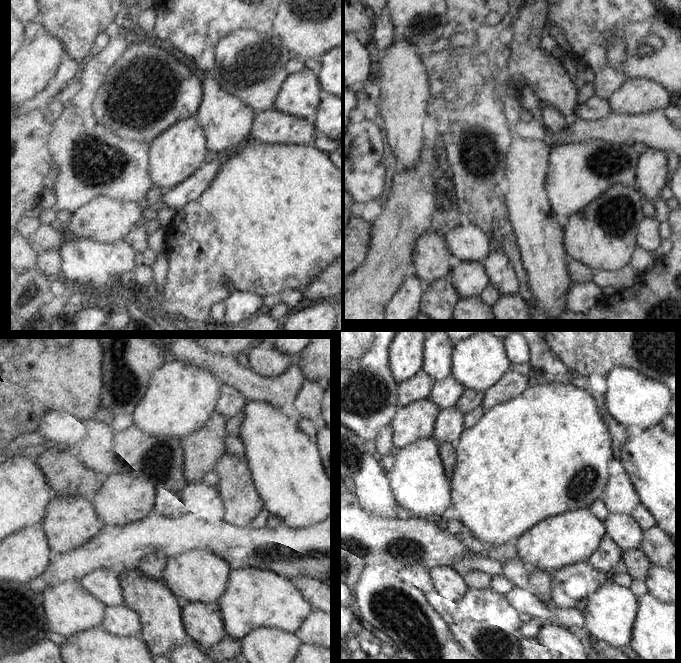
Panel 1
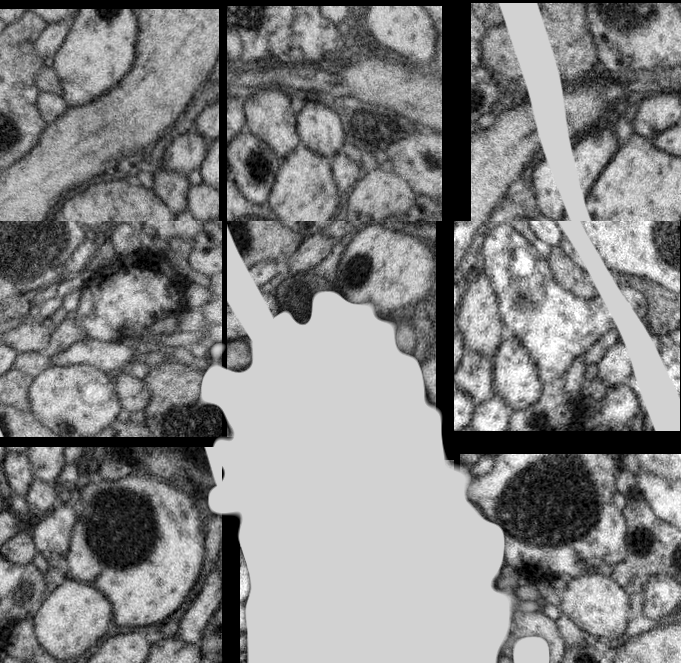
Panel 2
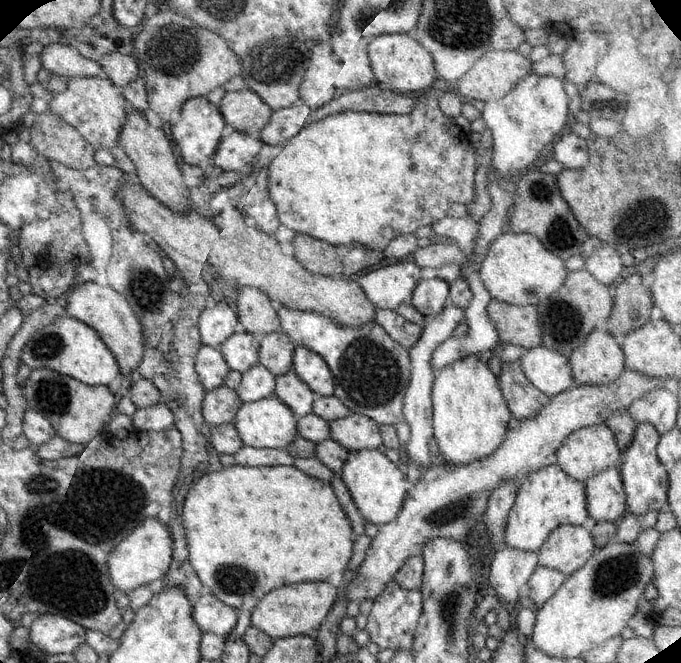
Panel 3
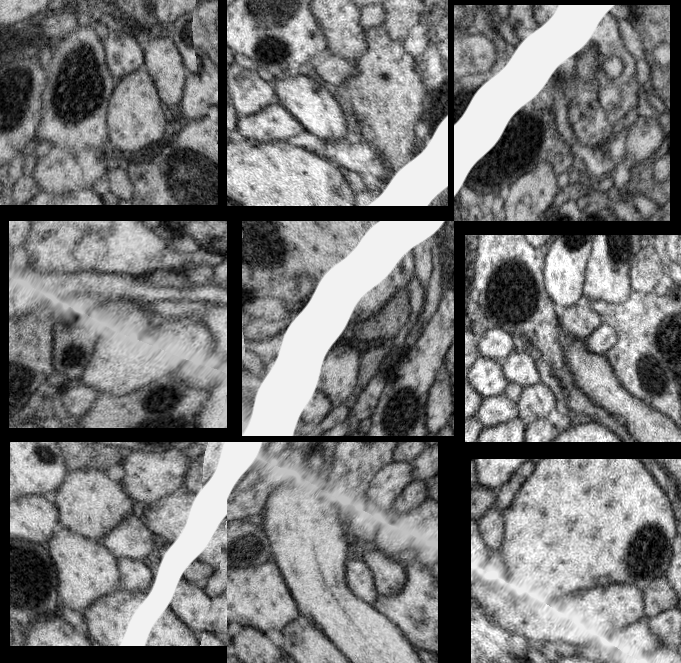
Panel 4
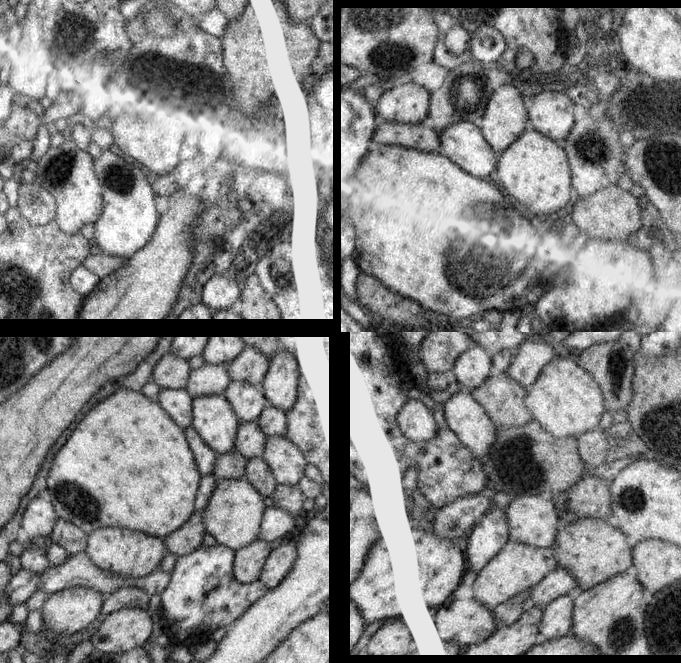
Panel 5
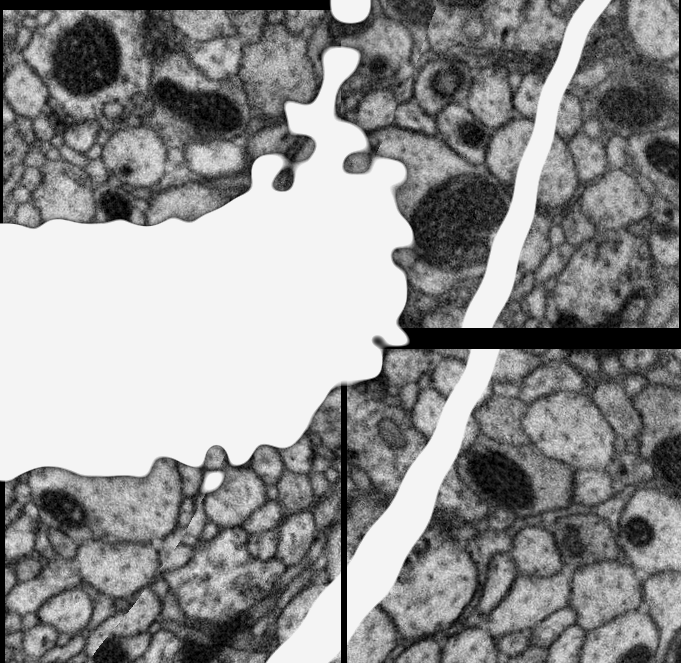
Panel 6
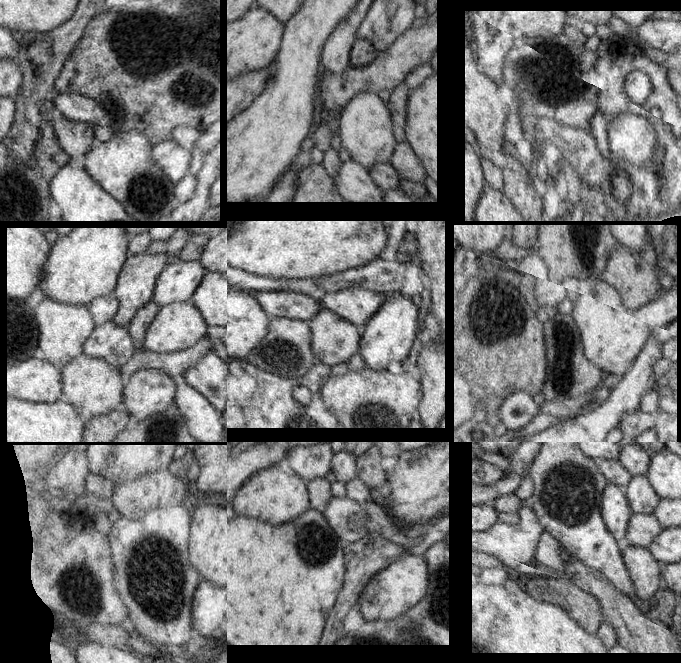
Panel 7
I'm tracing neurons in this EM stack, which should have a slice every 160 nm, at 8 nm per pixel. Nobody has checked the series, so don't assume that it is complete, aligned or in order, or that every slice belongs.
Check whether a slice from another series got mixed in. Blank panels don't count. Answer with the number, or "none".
none

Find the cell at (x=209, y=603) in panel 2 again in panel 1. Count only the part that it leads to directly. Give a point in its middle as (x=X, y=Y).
(x=240, y=502)

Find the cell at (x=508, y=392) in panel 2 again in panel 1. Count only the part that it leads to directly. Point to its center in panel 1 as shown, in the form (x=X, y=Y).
(x=405, y=359)

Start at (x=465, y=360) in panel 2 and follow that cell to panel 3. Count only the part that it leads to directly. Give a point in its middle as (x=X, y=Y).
(x=277, y=350)

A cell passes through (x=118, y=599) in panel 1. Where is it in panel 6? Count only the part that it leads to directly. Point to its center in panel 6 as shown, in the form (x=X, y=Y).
(x=546, y=632)

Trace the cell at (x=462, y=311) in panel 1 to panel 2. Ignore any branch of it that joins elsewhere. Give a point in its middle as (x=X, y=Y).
(x=203, y=202)

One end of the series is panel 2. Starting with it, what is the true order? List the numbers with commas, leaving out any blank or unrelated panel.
2, 6, 5, 4, 7, 3, 1

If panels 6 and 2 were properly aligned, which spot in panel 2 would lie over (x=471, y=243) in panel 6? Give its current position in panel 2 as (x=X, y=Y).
(x=39, y=255)

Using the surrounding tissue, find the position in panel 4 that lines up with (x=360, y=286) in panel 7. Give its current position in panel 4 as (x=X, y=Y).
(x=290, y=133)

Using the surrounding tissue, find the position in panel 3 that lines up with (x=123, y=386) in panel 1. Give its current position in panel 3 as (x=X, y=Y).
(x=551, y=228)

